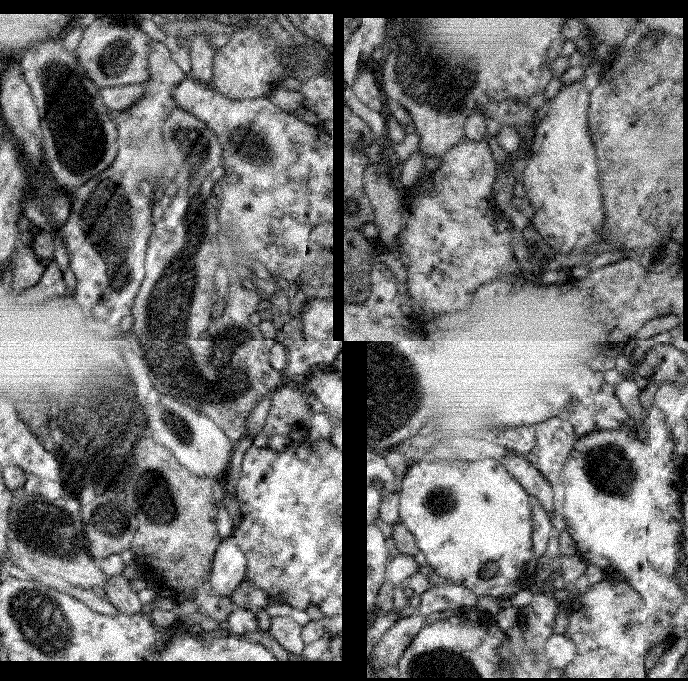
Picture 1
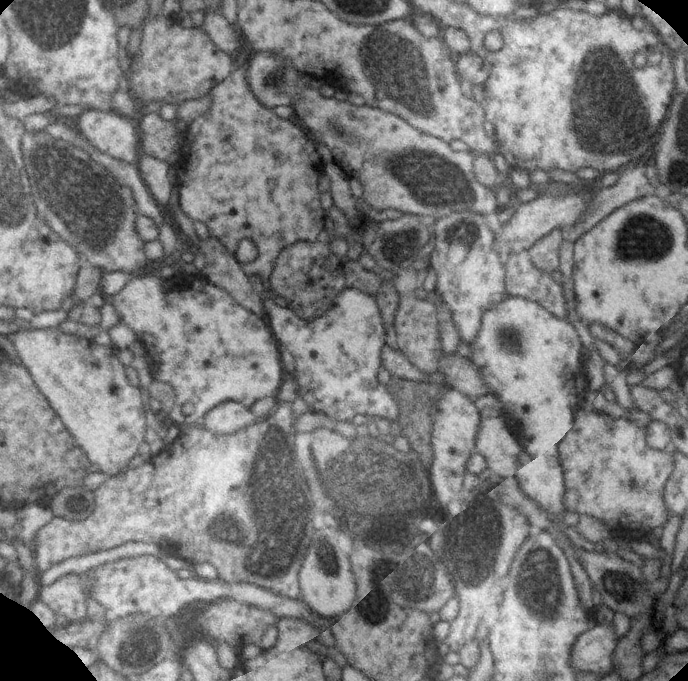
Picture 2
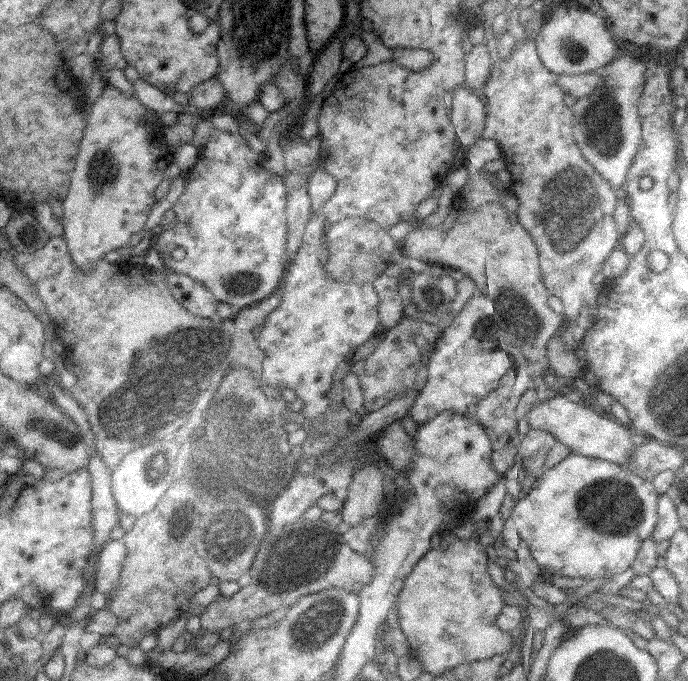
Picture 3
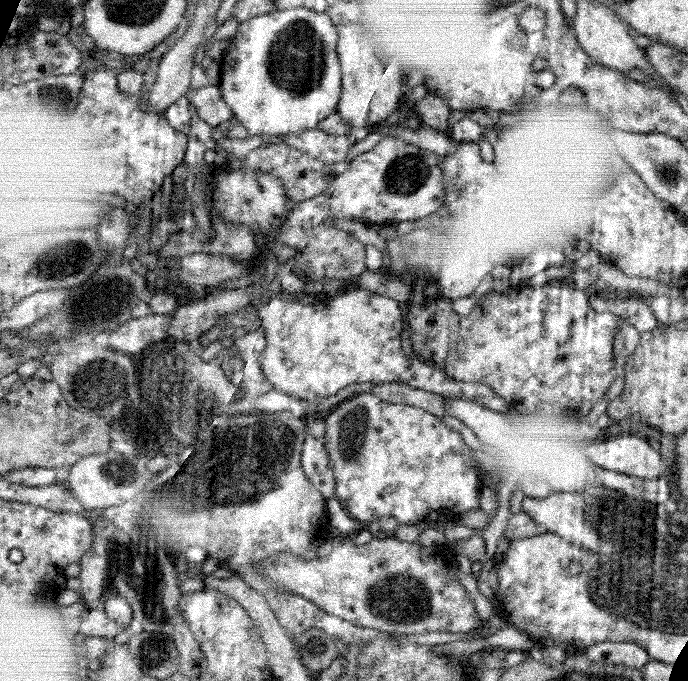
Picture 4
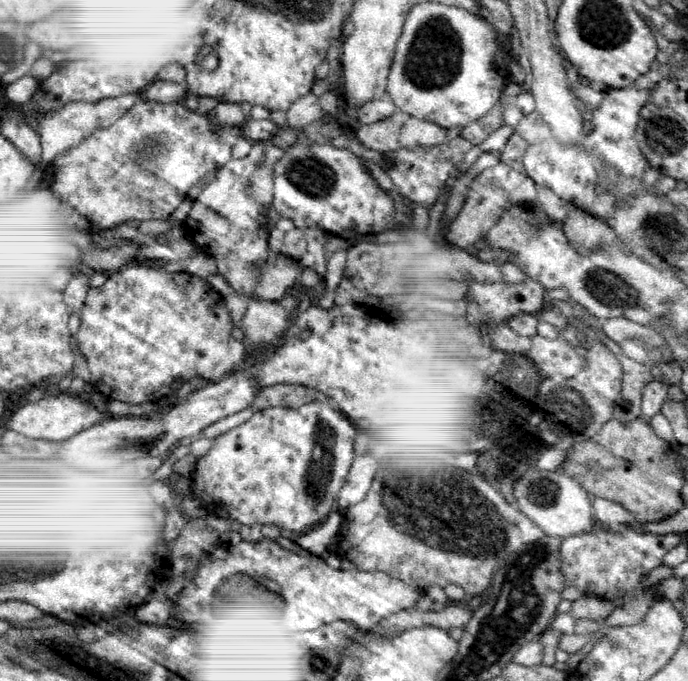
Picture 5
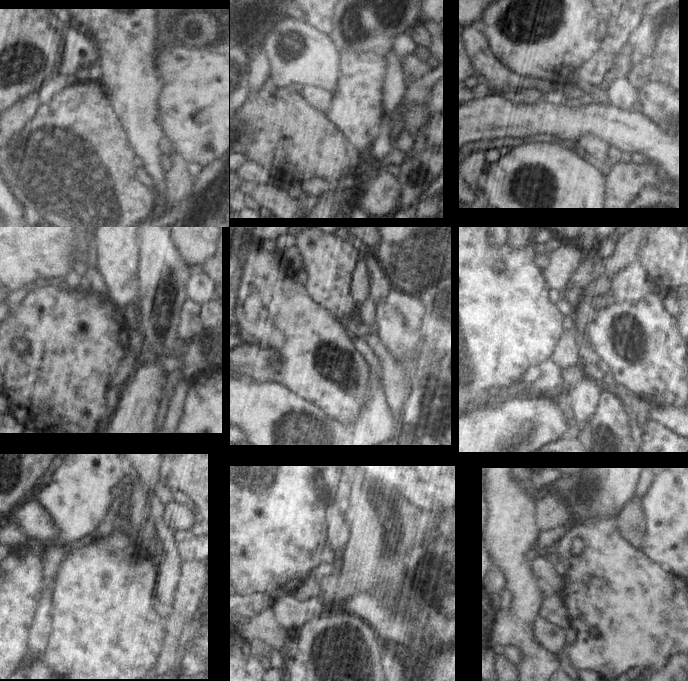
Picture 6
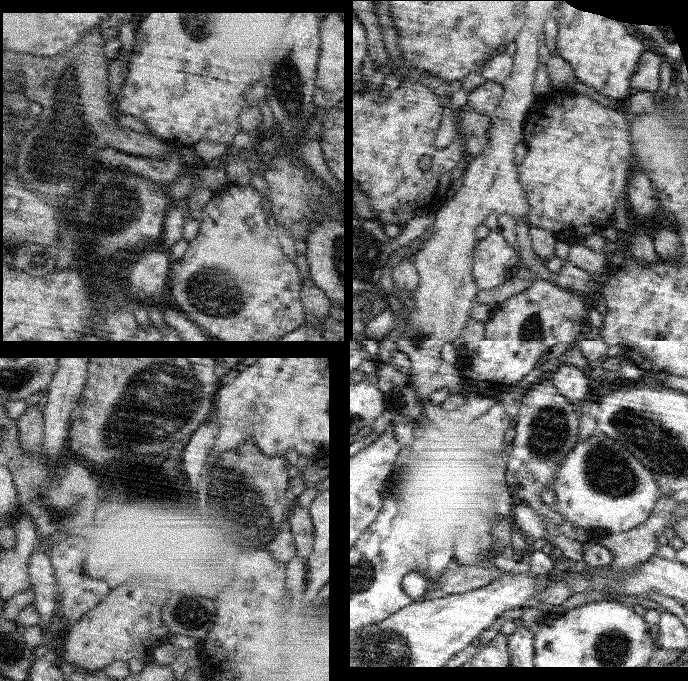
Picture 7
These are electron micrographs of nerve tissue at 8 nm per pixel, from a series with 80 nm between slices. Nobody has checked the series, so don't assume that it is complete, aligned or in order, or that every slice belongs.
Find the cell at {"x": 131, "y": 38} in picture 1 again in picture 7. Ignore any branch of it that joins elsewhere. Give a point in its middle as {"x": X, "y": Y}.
{"x": 602, "y": 53}

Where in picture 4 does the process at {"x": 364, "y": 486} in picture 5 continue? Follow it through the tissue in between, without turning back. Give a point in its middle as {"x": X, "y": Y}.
{"x": 314, "y": 460}

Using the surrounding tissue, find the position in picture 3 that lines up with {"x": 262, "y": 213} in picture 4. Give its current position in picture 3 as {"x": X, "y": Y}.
{"x": 446, "y": 445}

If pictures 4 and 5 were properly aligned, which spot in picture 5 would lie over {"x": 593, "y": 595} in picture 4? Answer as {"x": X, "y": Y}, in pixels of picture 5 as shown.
{"x": 58, "y": 564}

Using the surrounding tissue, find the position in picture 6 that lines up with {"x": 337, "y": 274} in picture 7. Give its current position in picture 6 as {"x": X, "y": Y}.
{"x": 604, "y": 503}

